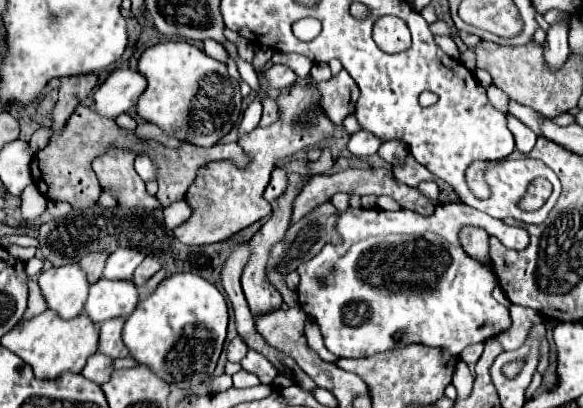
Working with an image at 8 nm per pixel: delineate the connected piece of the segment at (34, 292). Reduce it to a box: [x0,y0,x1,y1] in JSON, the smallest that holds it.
[21,279,49,323]

